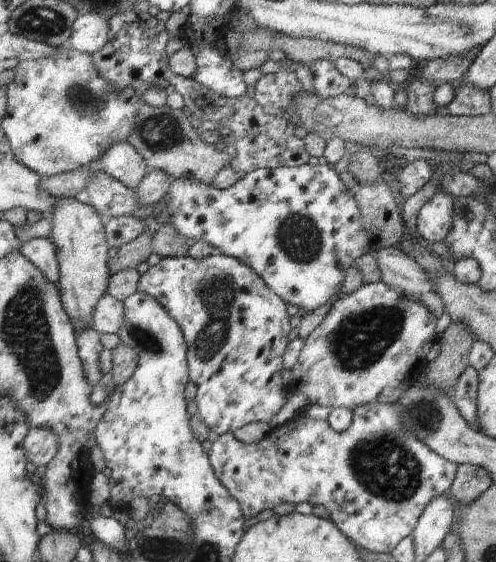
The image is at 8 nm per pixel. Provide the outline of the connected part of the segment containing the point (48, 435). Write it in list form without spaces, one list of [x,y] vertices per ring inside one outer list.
[[[45,427],[30,428],[25,439],[25,455],[36,467],[49,465],[57,457],[59,447],[59,437]]]

